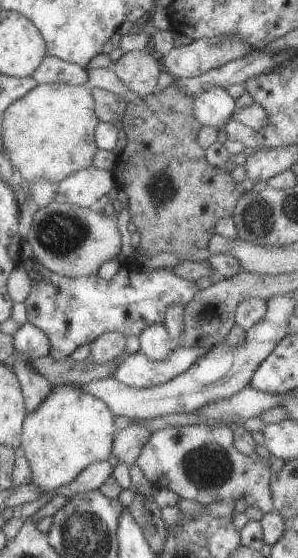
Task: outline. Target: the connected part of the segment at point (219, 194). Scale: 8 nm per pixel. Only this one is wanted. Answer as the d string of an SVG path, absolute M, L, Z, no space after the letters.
M176 80L157 94L147 97L135 95L127 102L122 125L128 143L118 155L113 174L117 187L127 194L131 223L140 233L138 249L147 258L166 252L184 260L209 261L212 254L208 245L215 234L215 223L222 217L233 216L237 201L246 193L241 182L234 181L229 172L209 164L205 158L206 150L198 141L202 125L195 119L193 106L194 97L187 95Z

